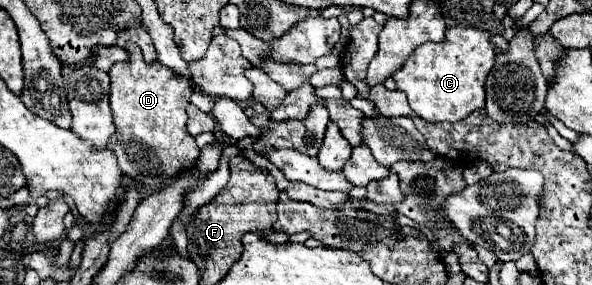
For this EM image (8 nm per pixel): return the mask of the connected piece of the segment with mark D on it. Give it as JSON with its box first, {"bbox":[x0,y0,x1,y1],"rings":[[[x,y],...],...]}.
{"bbox":[109,43,199,191],"rings":[[[129,43],[129,63],[111,67],[111,111],[117,127],[109,149],[117,155],[121,171],[145,191],[161,191],[173,183],[185,167],[191,167],[199,157],[195,139],[187,133],[187,107],[191,85],[159,61],[147,65],[141,49]]]}

